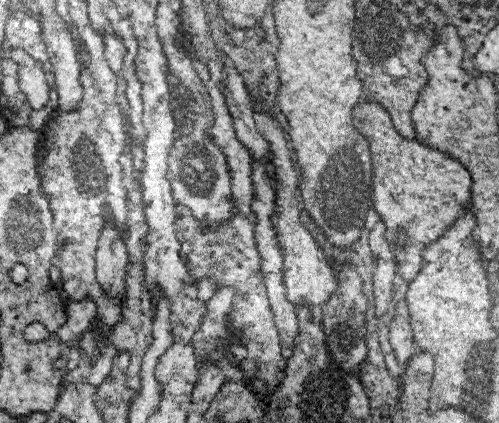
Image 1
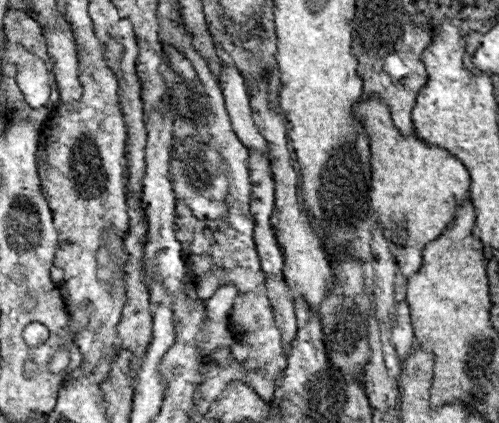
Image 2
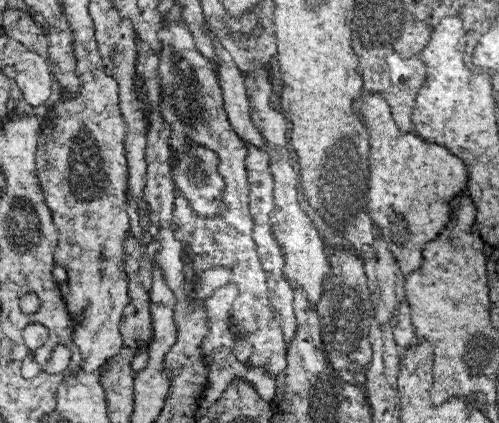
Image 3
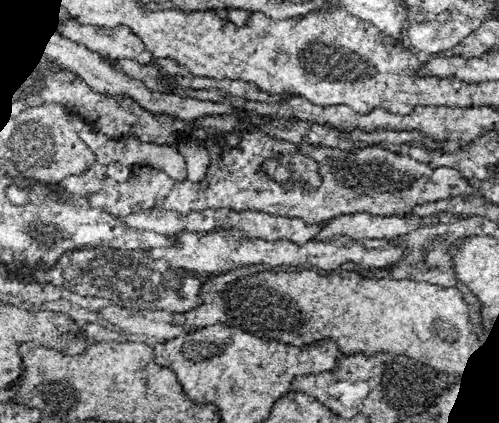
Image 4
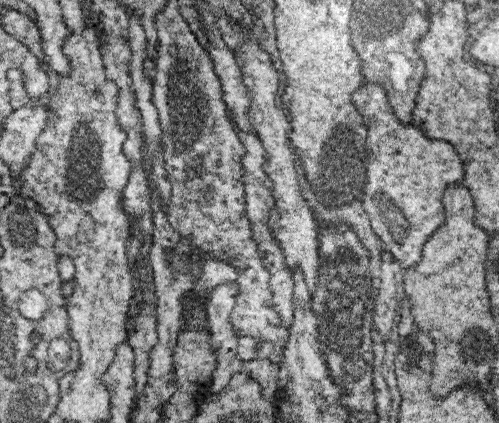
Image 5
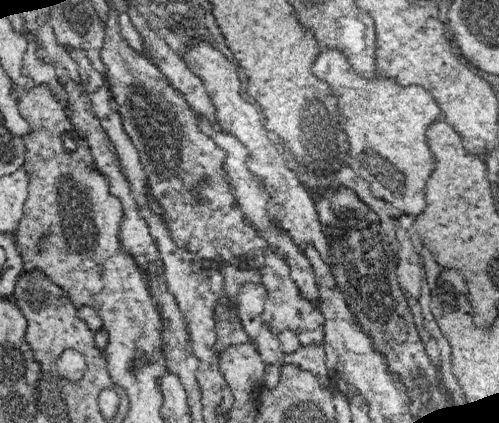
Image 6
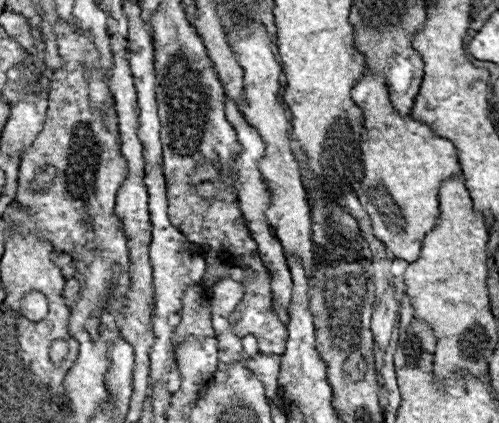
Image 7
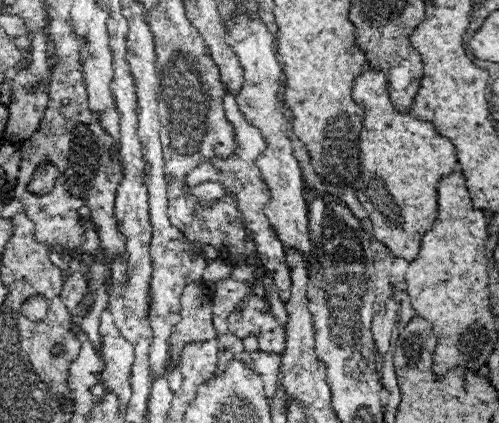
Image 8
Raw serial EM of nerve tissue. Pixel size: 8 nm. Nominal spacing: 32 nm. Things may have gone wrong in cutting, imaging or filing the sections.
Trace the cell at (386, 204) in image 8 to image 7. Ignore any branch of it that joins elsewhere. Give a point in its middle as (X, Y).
(404, 163)

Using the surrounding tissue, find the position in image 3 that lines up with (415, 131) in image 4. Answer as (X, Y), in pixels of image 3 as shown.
(130, 71)

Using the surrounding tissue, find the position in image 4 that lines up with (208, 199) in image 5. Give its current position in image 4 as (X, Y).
(272, 174)

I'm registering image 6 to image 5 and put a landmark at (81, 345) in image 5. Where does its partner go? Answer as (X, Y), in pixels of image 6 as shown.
(128, 389)

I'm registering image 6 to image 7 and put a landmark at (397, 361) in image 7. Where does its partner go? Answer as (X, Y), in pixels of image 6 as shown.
(435, 311)

